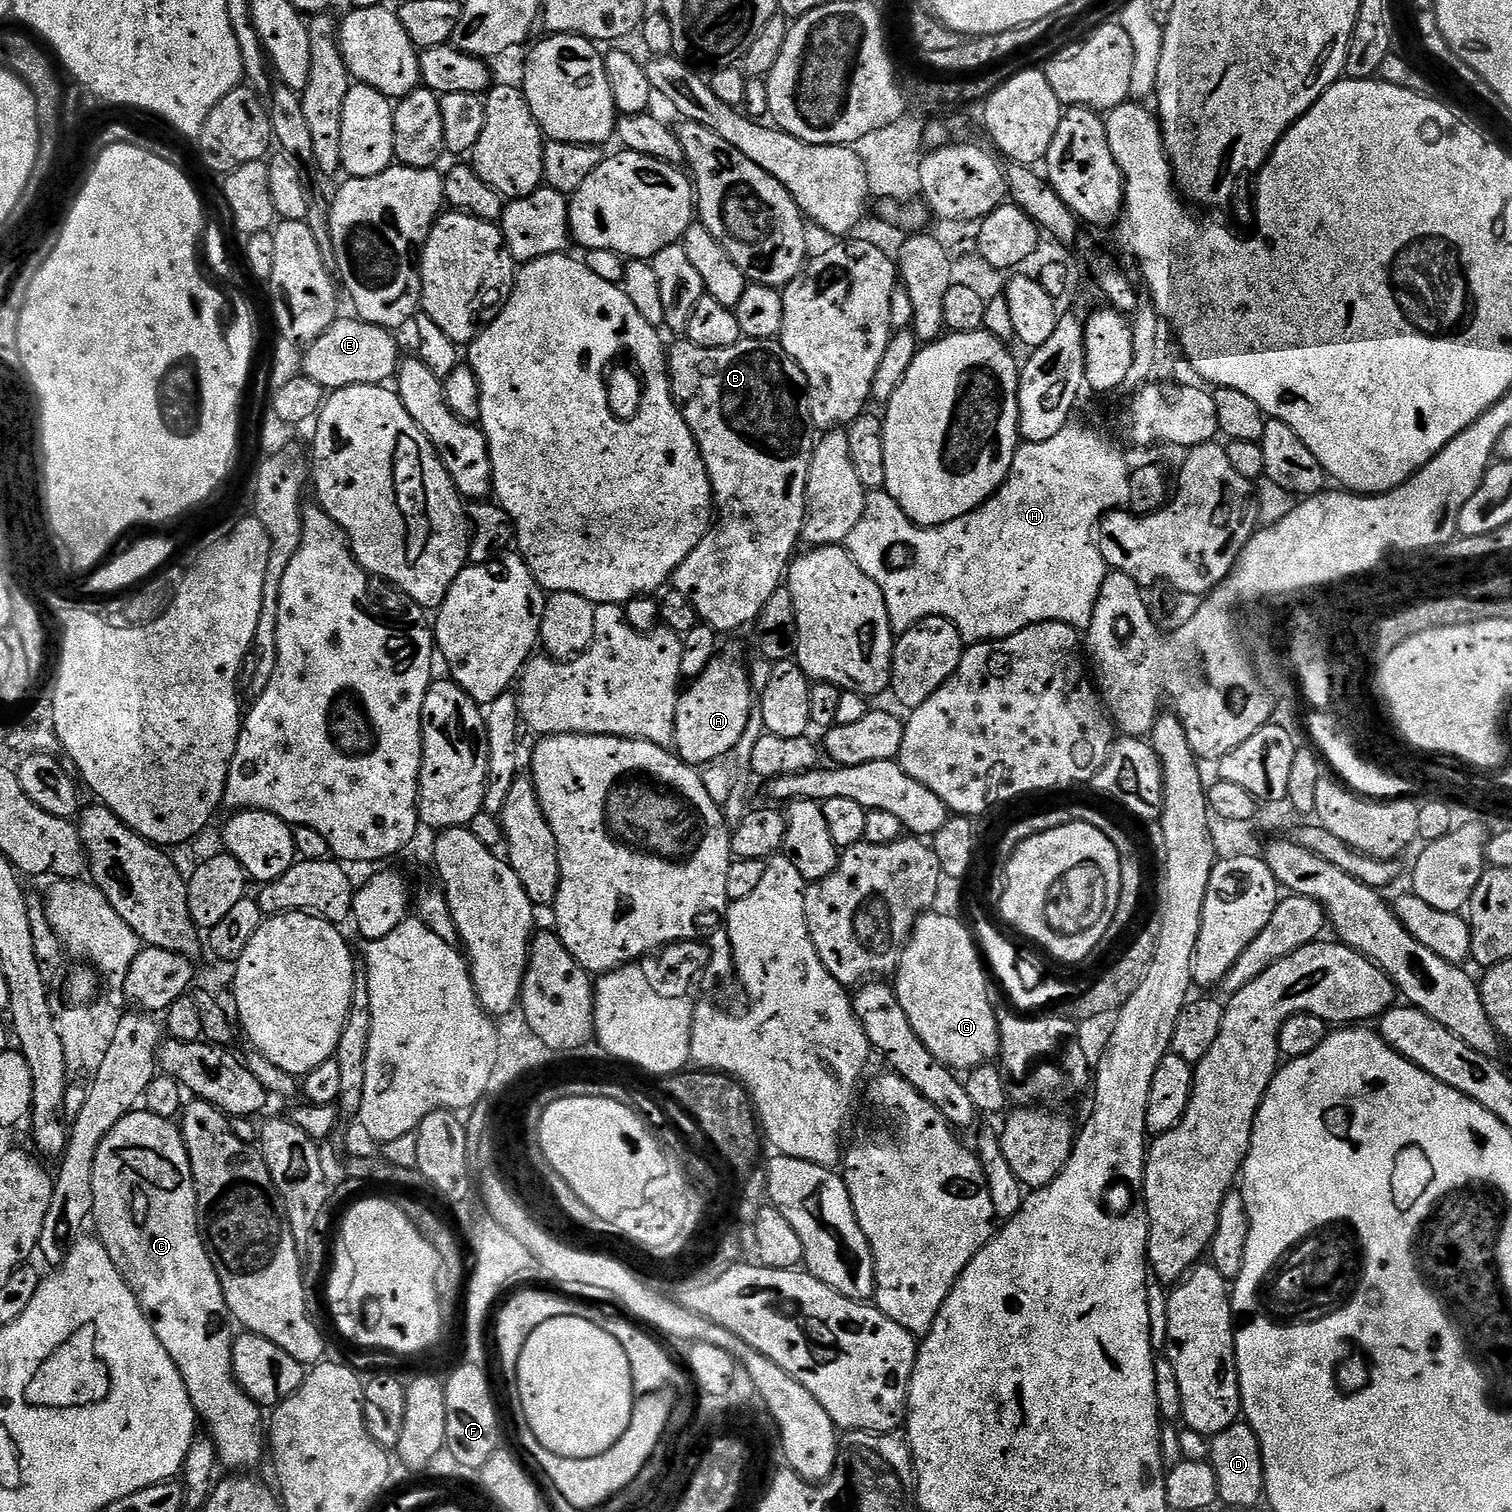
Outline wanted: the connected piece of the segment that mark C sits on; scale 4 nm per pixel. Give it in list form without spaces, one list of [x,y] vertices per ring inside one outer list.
[[[133,1110],[106,1134],[94,1158],[94,1206],[90,1220],[93,1225],[96,1223],[95,1235],[106,1254],[110,1254],[110,1262],[118,1266],[142,1314],[146,1314],[150,1326],[154,1326],[158,1342],[162,1342],[166,1354],[174,1358],[174,1366],[178,1366],[178,1374],[186,1384],[199,1423],[208,1427],[207,1435],[216,1447],[219,1463],[232,1468],[228,1470],[252,1470],[266,1456],[262,1420],[260,1424],[262,1408],[240,1389],[232,1373],[233,1325],[218,1274],[200,1236],[190,1158],[184,1137],[173,1121],[158,1118],[147,1110]]]

